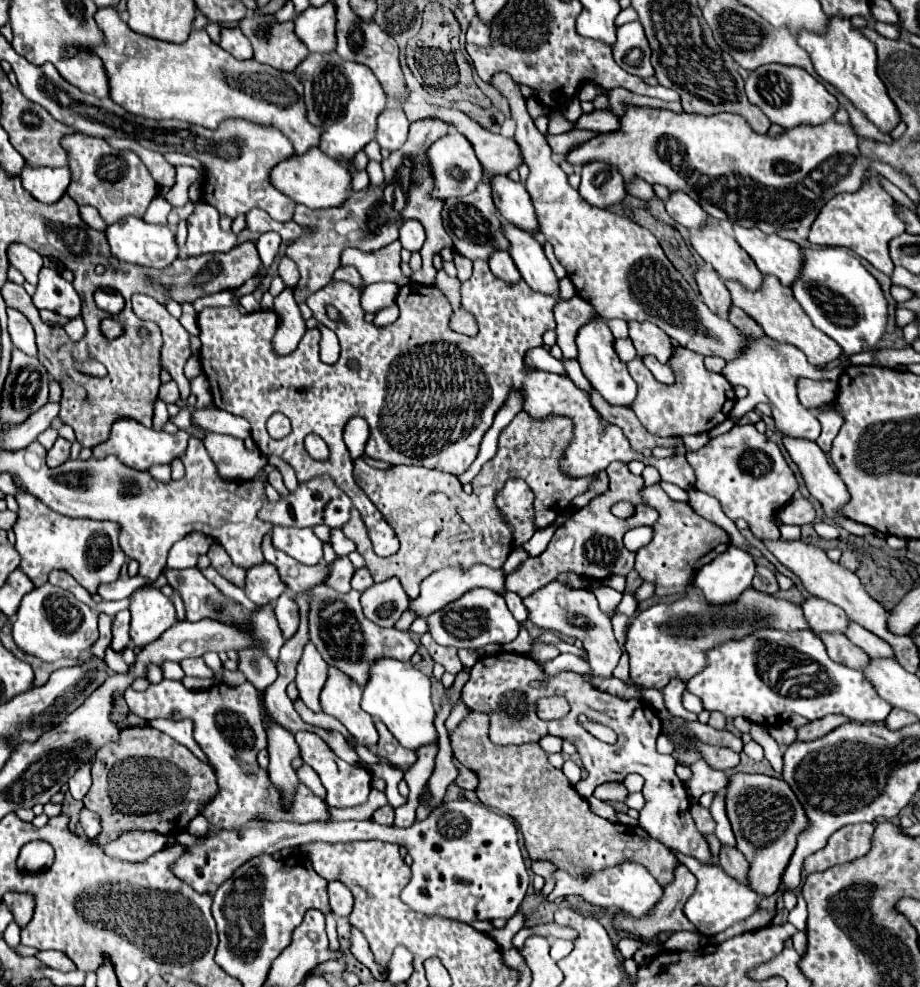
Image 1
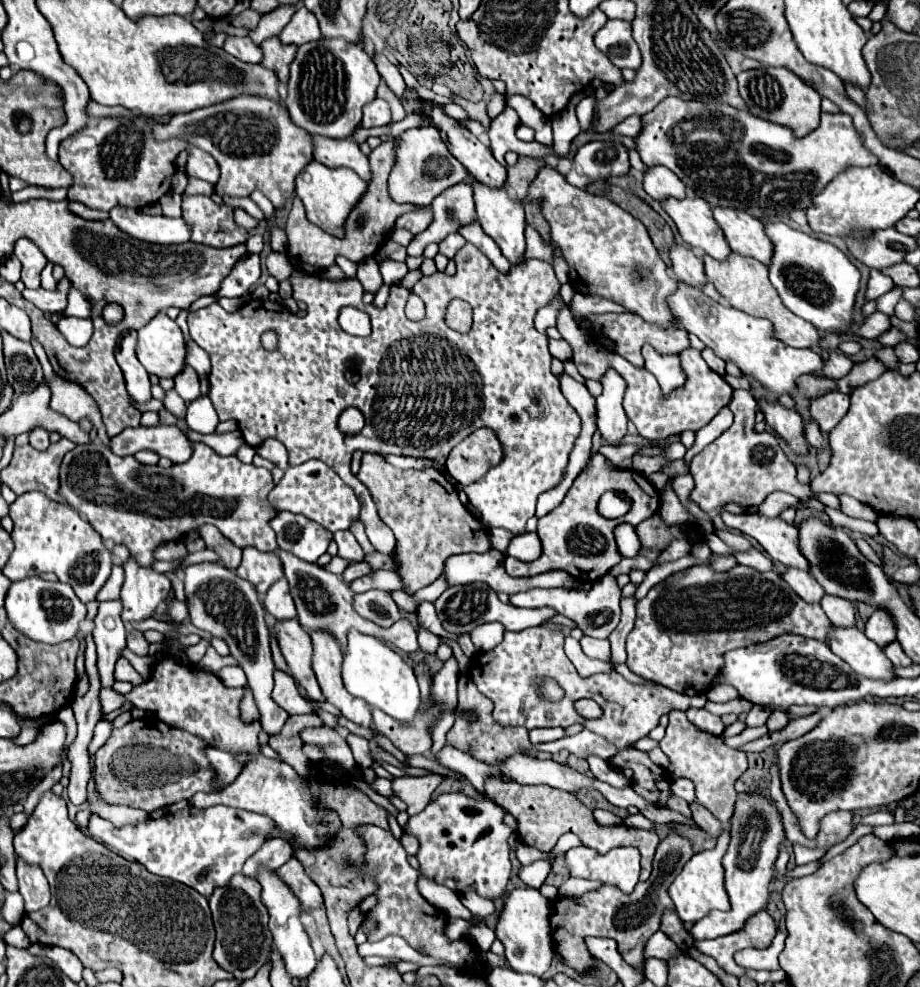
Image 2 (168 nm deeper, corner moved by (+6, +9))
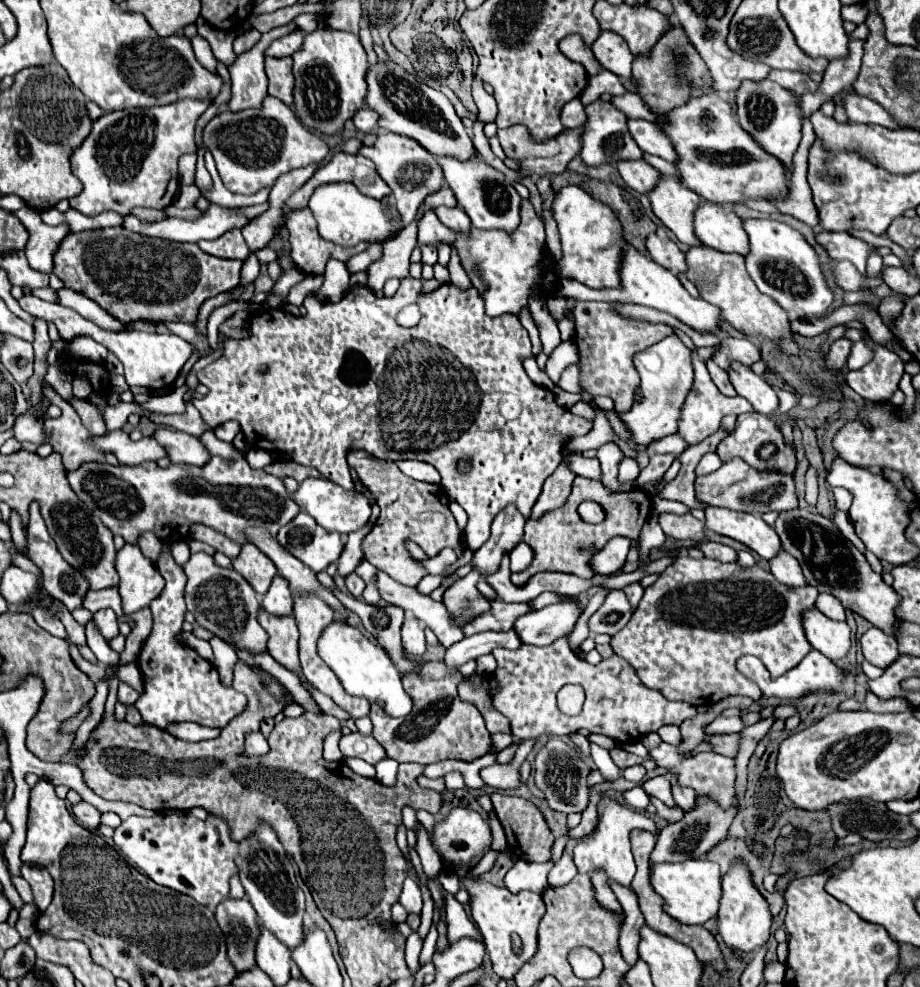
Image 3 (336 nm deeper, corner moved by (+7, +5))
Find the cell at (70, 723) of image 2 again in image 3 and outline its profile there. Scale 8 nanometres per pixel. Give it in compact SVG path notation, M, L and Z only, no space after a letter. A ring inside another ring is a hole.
M22 865L22 877L30 883L36 905L40 911L48 909L54 893L54 881L50 873L44 867L34 867L34 865Z

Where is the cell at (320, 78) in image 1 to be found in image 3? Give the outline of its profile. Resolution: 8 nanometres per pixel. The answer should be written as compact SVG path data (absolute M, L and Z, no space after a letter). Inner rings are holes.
M316 29L306 33L304 45L292 55L294 59L294 105L300 121L326 135L338 133L348 119L364 105L368 85L366 85L366 51L358 35L336 31L336 29Z

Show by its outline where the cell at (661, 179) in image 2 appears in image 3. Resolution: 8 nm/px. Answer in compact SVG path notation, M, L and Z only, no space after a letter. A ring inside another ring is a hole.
M644 159L616 161L616 169L620 177L638 193L648 193L648 189L652 189L660 179L660 173Z

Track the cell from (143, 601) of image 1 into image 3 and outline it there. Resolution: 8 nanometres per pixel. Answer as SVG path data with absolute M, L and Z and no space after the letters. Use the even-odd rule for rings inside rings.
M124 545L116 555L116 571L120 575L120 597L126 615L148 607L164 589L164 579L156 563L140 551L138 545Z

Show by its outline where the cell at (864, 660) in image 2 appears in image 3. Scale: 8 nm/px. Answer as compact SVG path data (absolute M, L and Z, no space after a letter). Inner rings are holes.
M812 607L802 613L802 625L808 637L808 643L816 651L824 653L828 659L836 661L848 655L850 627L846 623L832 621L824 613L820 613L816 607Z

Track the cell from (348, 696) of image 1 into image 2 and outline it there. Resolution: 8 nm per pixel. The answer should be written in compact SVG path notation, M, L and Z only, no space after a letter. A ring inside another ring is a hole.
M311 631L313 639L313 671L317 675L317 681L321 685L323 697L333 703L341 717L361 725L371 725L371 709L365 705L365 701L357 701L341 681L341 649L337 641L325 633L325 631Z

